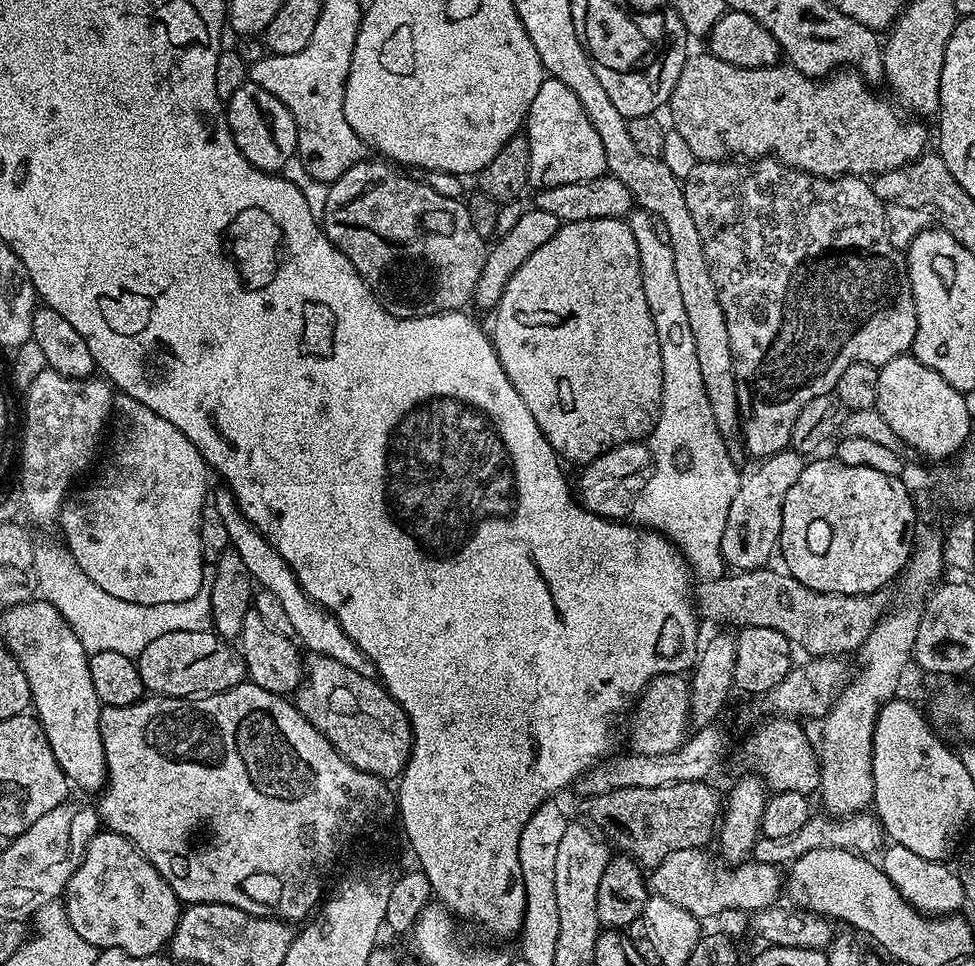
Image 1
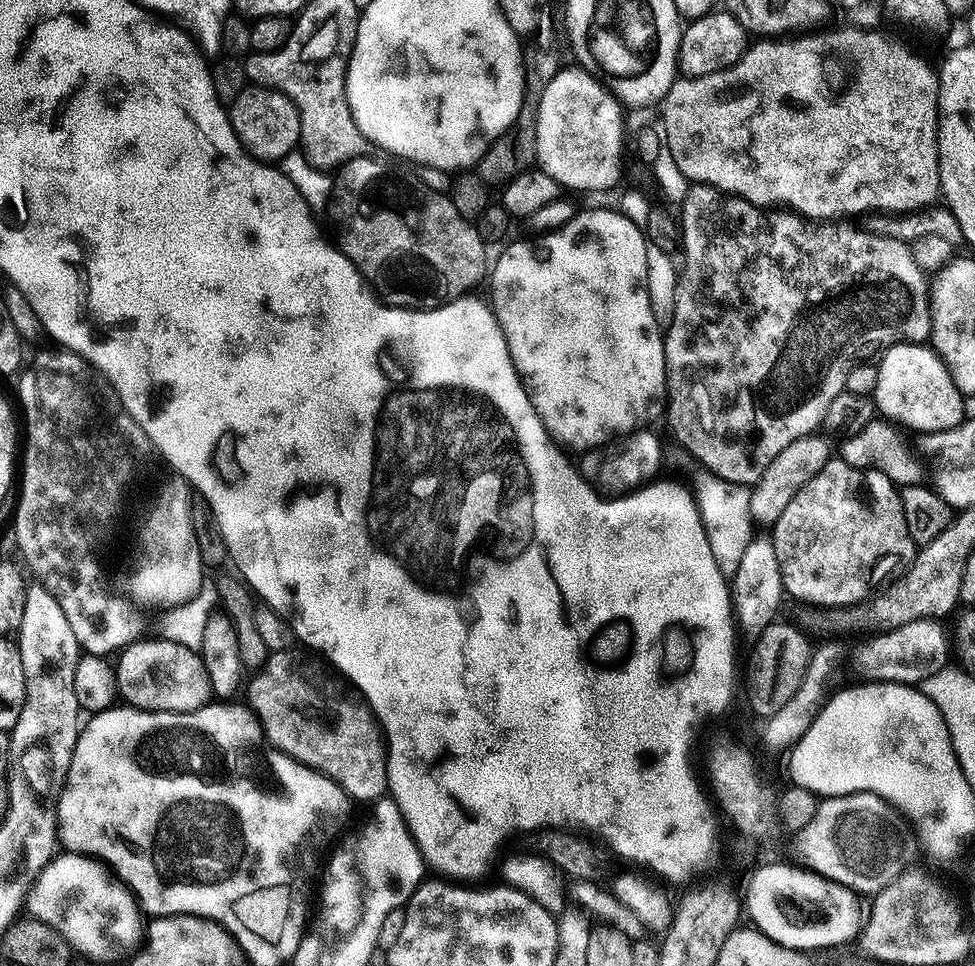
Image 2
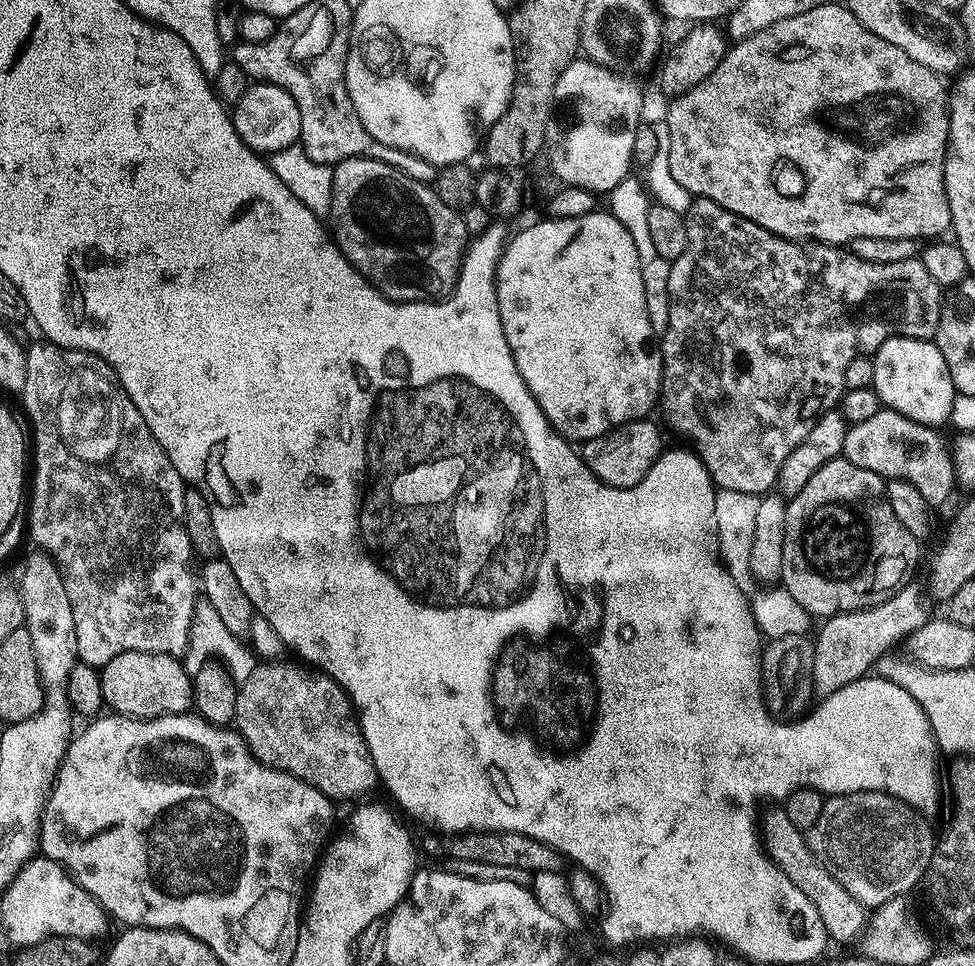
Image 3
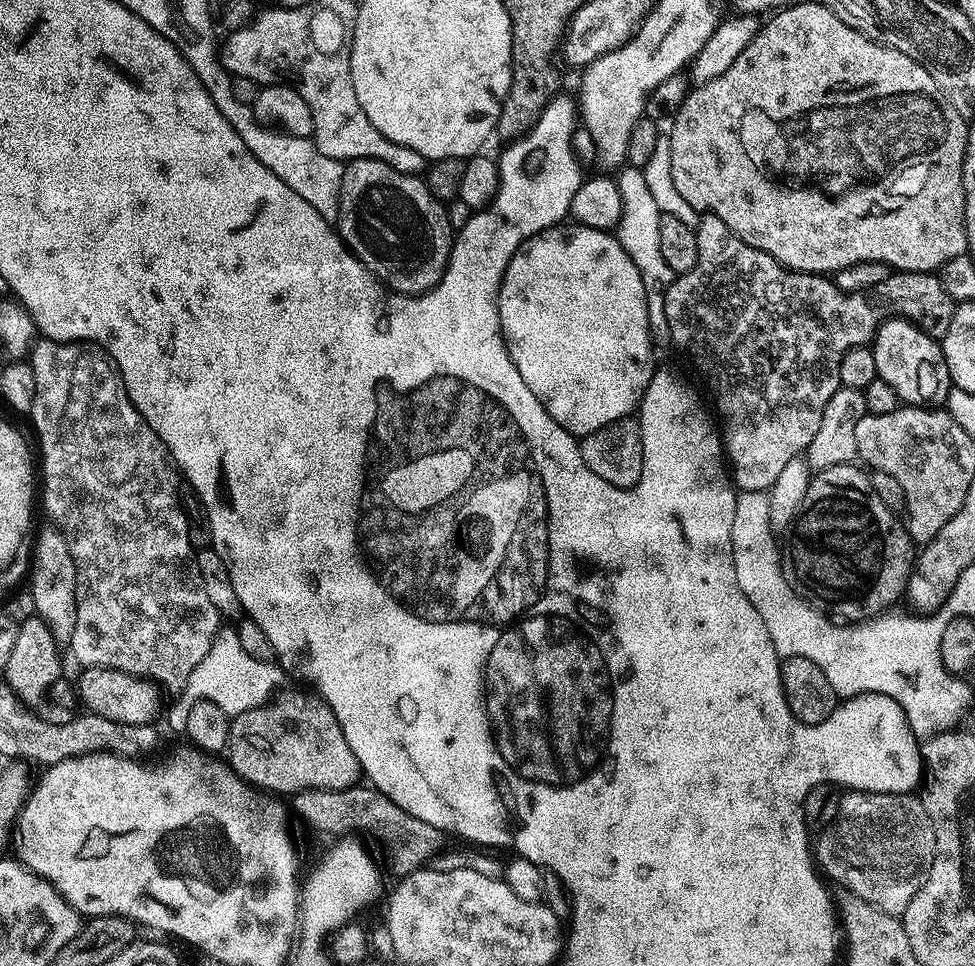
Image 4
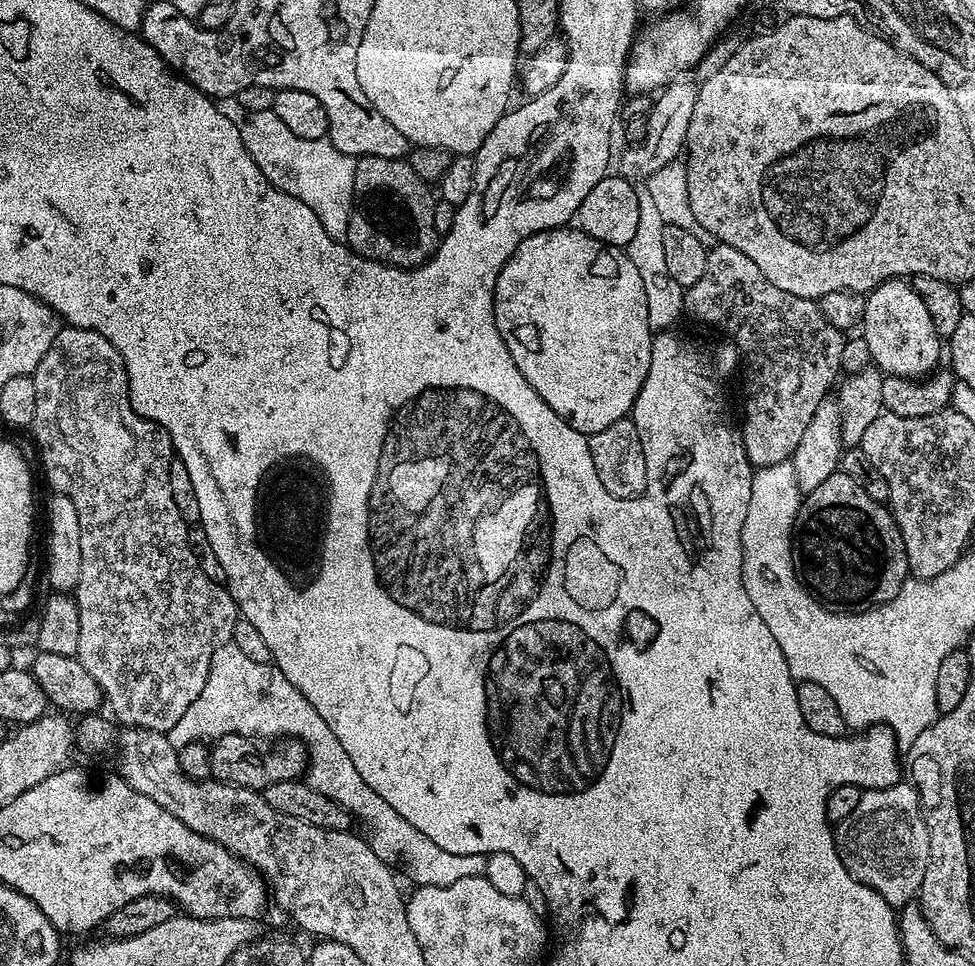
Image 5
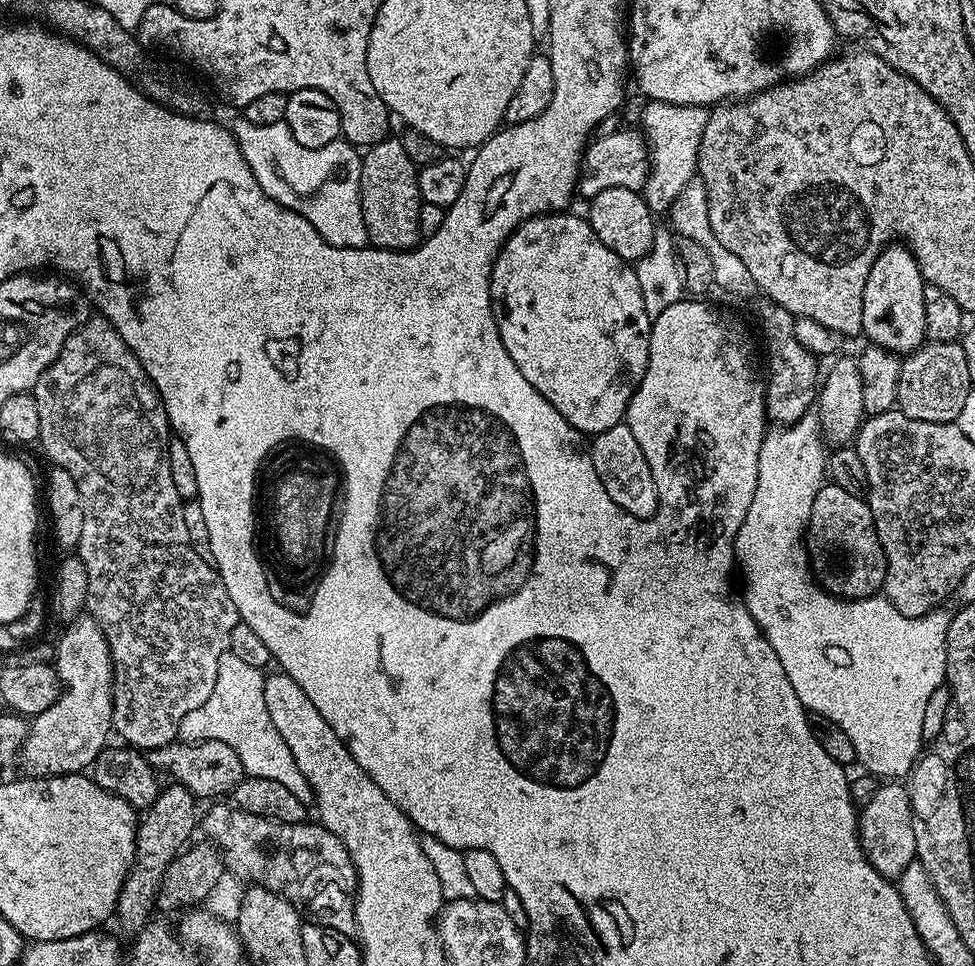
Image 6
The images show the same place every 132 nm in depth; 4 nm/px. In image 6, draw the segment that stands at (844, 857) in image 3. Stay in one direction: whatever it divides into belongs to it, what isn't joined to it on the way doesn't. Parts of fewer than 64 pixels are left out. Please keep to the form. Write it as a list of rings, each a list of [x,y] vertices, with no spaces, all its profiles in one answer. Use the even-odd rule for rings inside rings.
[[[884,782],[877,787],[874,798],[870,798],[870,802],[866,802],[864,808],[858,812],[858,835],[860,845],[866,854],[866,858],[870,862],[870,866],[874,866],[874,870],[878,870],[878,874],[889,878],[899,878],[902,870],[906,870],[906,866],[910,866],[917,859],[916,839],[914,838],[914,822],[916,817],[912,814],[912,798],[907,787],[904,788],[900,782]]]

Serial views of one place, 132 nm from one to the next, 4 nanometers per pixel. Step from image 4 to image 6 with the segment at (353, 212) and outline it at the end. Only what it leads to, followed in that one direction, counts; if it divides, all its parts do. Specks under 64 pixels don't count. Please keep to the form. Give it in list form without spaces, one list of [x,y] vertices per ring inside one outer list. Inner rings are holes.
[[[385,138],[371,145],[363,153],[360,162],[360,197],[362,198],[362,218],[364,219],[363,233],[367,243],[374,248],[391,248],[394,252],[411,250],[421,243],[420,234],[420,191],[416,177],[418,166],[410,162],[406,155],[403,139]]]

